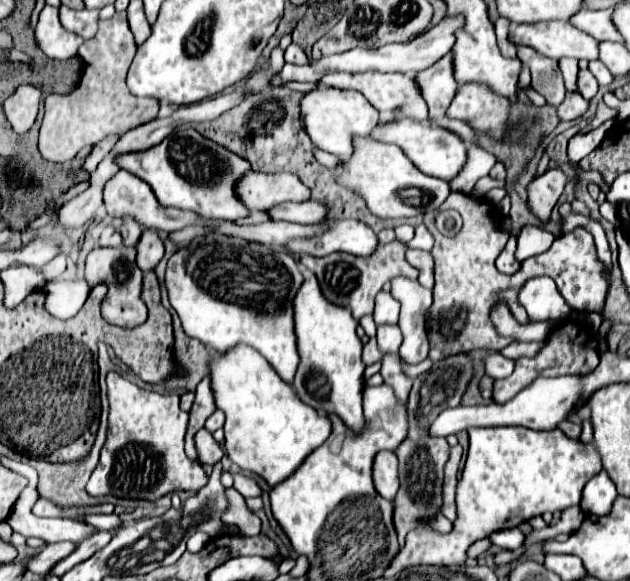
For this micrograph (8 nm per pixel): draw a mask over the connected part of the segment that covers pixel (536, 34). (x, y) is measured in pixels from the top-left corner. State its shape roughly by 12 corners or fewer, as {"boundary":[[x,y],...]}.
{"boundary":[[566,22],[514,24],[514,44],[596,60],[598,40]]}

